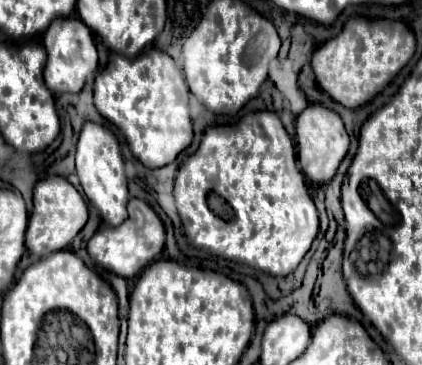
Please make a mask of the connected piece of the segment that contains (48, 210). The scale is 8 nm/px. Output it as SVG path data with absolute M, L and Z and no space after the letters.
M51 175L37 181L33 191L33 213L27 227L25 245L35 257L47 257L53 251L67 249L73 237L87 223L87 205L79 191L61 175Z

